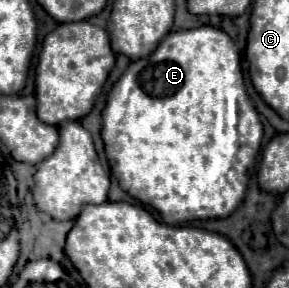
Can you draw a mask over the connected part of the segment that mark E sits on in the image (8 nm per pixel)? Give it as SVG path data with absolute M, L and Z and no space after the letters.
M199 26L193 30L173 30L169 32L159 48L149 54L147 58L141 58L137 62L131 62L125 74L113 84L111 92L107 94L107 102L103 108L103 128L101 138L105 142L105 154L111 166L113 176L119 180L119 186L139 202L155 208L167 224L181 224L189 220L207 220L207 218L227 218L239 204L241 204L250 171L253 168L255 157L261 149L263 138L263 126L259 120L259 114L247 95L243 74L241 74L241 55L235 42L219 28L213 26Z

